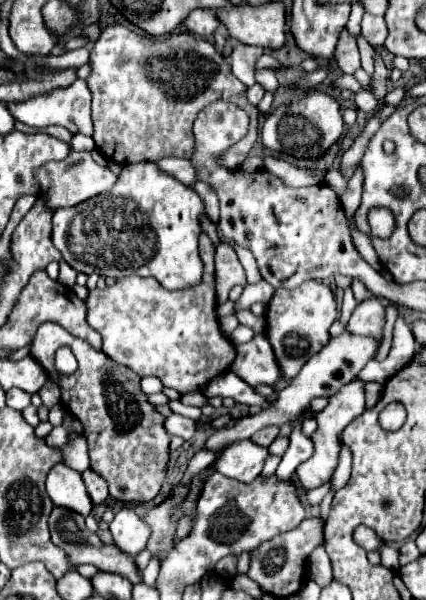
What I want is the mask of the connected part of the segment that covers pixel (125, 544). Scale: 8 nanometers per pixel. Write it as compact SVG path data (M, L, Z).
M122 509L116 513L114 521L110 523L110 533L114 543L132 557L136 557L146 547L150 537L148 525L132 509Z

